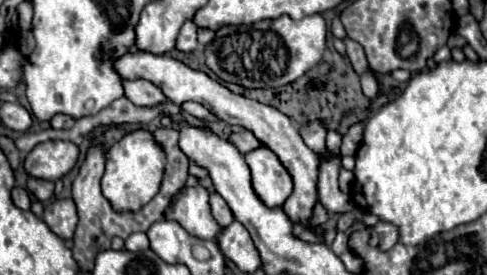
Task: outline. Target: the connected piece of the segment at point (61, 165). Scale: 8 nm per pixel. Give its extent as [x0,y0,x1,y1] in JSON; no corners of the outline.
[25,141,79,181]

